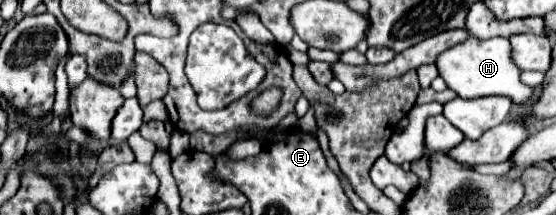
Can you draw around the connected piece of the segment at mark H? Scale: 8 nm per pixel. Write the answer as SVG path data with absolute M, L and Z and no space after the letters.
M467 38L465 42L451 46L435 58L439 76L447 82L461 98L479 98L479 96L509 96L513 104L525 104L533 90L519 80L519 68L511 62L511 44L507 38L489 38L485 42L477 38Z

